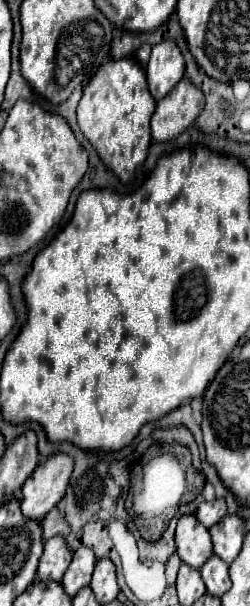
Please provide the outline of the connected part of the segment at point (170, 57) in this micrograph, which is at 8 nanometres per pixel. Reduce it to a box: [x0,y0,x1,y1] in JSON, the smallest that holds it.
[146,40,184,102]

